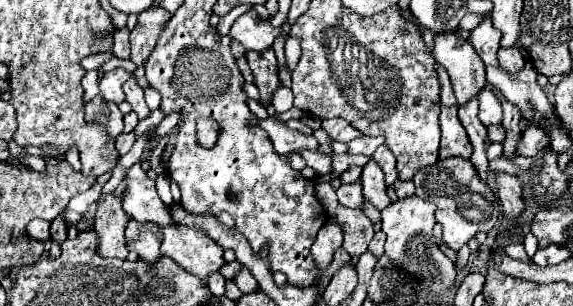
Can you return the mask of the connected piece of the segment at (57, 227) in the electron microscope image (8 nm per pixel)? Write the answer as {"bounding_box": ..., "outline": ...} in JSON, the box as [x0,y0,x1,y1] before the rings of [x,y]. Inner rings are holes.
{"bounding_box":[50,211,68,243],"outline":[[[64,211],[52,221],[52,227],[50,227],[50,233],[52,233],[52,239],[62,243],[66,239],[66,233],[68,233],[68,225],[64,221]]]}

